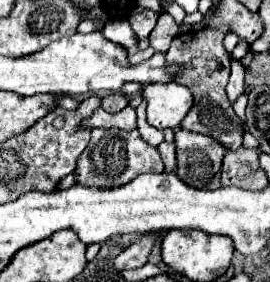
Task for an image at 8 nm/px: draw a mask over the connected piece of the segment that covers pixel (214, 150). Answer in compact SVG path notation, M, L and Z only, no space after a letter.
M189 130L175 132L177 146L177 176L193 186L203 188L219 172L225 148L211 136L195 134Z

